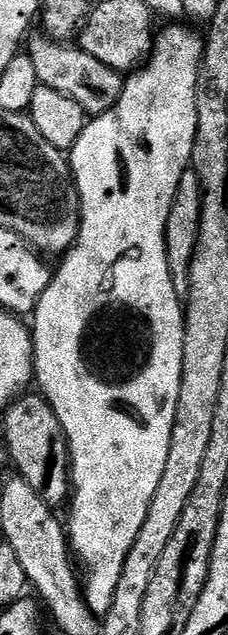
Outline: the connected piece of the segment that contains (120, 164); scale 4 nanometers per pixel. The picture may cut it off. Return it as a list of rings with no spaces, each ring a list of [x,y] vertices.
[[[167,27],[164,31],[162,28],[156,34],[151,54],[138,70],[126,76],[117,105],[103,115],[94,116],[81,133],[77,145],[71,147],[69,152],[71,173],[75,176],[75,187],[79,190],[79,236],[70,251],[62,256],[63,264],[60,265],[59,271],[57,267],[52,274],[49,289],[45,289],[33,316],[37,387],[39,383],[38,390],[53,409],[53,413],[57,413],[57,421],[61,421],[61,429],[71,450],[69,497],[73,507],[71,520],[69,518],[66,520],[65,530],[74,558],[80,564],[83,562],[87,566],[87,583],[85,579],[87,604],[100,617],[106,616],[107,608],[115,598],[115,583],[121,581],[121,569],[125,565],[125,557],[129,557],[129,549],[133,549],[133,541],[137,541],[137,533],[141,533],[141,525],[145,525],[145,517],[149,513],[153,493],[157,493],[161,473],[165,473],[165,461],[169,461],[169,443],[173,437],[173,425],[177,417],[177,401],[181,397],[185,307],[173,285],[173,277],[169,273],[165,229],[169,221],[169,209],[173,209],[173,201],[177,197],[181,177],[191,166],[193,141],[197,137],[197,89],[199,71],[203,68],[204,44],[204,36],[200,32],[198,35],[197,32],[190,31],[187,27]]]

